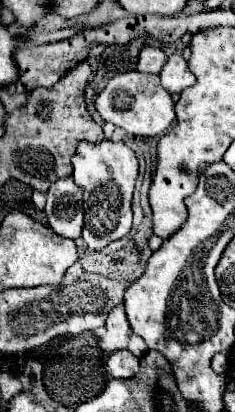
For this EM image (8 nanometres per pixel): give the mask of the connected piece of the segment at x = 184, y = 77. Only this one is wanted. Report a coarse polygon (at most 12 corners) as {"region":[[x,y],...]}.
{"region":[[181,54],[169,56],[161,84],[171,94],[193,86],[195,76]]}

